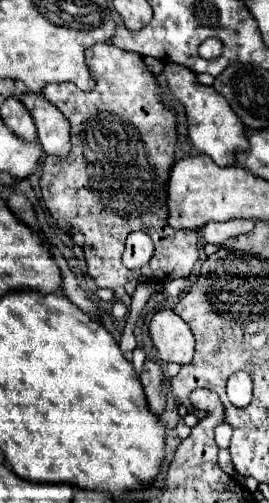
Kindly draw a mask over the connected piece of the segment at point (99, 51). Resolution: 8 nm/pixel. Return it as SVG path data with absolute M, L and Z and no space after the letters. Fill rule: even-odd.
M95 44L87 48L87 64L97 80L95 90L81 92L75 84L51 84L43 90L43 96L57 106L71 122L71 144L69 156L56 158L47 156L41 168L41 192L47 210L65 232L85 234L85 258L87 272L99 288L111 288L115 298L125 296L125 282L167 282L189 276L199 258L199 234L197 230L173 230L167 224L167 184L171 166L175 164L177 144L177 122L175 112L165 106L157 78L149 72L143 58L135 52L125 52L113 44ZM143 230L155 244L153 258L145 268L129 270L121 262L127 234Z

